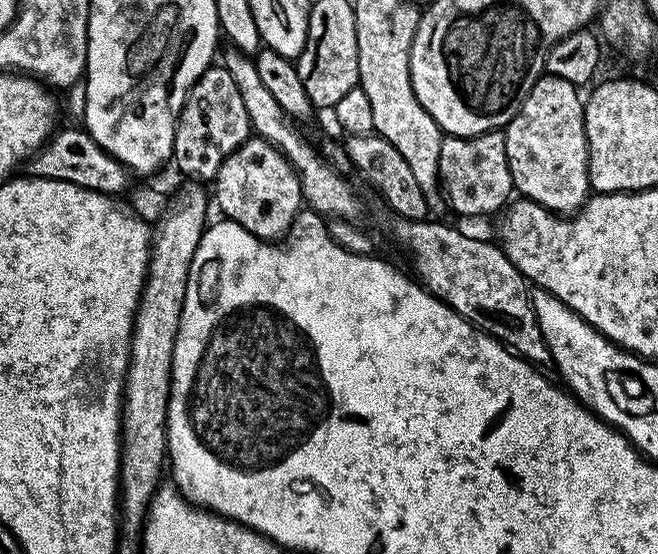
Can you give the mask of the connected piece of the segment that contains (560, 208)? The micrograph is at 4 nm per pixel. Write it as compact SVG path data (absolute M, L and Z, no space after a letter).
M547 74L526 94L526 102L503 129L506 158L510 162L512 187L525 200L533 200L557 214L579 212L590 195L588 139L584 129L581 89Z

